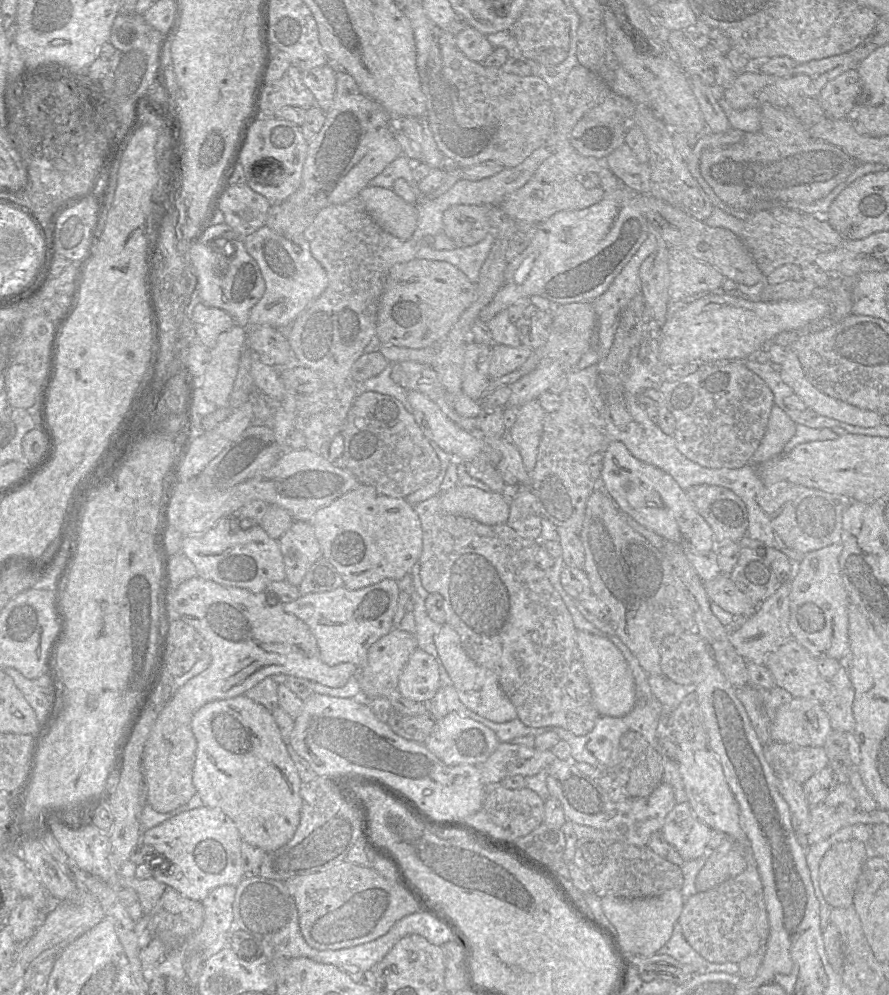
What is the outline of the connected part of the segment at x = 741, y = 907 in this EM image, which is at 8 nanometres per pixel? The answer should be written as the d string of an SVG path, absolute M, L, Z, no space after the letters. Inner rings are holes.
M750 851L747 866L736 877L718 886L697 892L683 904L678 918L683 935L690 946L711 963L739 963L765 947L769 922L763 897L763 887L757 865Z

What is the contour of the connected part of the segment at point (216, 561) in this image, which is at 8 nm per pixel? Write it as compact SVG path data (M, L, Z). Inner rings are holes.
M239 511L221 517L201 536L184 536L181 552L194 564L197 576L225 587L260 593L265 591L270 583L286 578L278 540L270 538L259 524L243 530L240 527Z

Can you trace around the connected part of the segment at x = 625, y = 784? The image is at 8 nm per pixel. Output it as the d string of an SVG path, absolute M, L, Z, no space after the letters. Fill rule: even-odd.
M635 731L626 732L620 745L621 763L613 771L615 781L625 789L629 798L648 797L662 783L662 755Z

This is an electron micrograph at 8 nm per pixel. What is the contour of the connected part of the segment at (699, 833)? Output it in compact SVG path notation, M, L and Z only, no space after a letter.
M688 802L675 805L665 818L661 831L668 844L677 850L684 861L708 853L712 829L697 819Z

